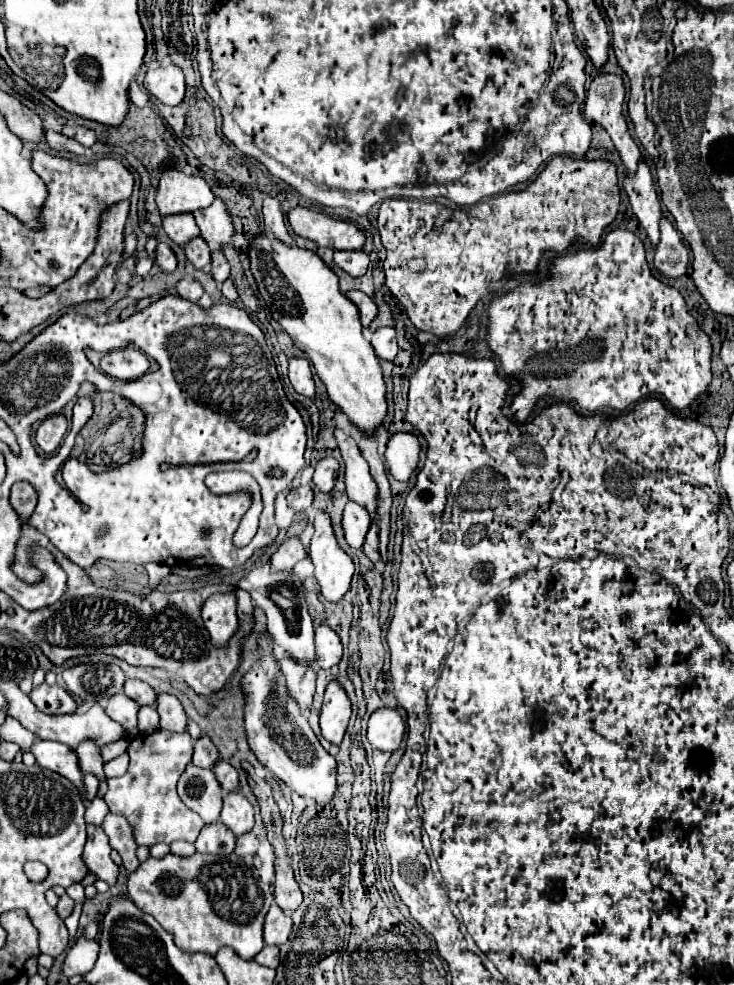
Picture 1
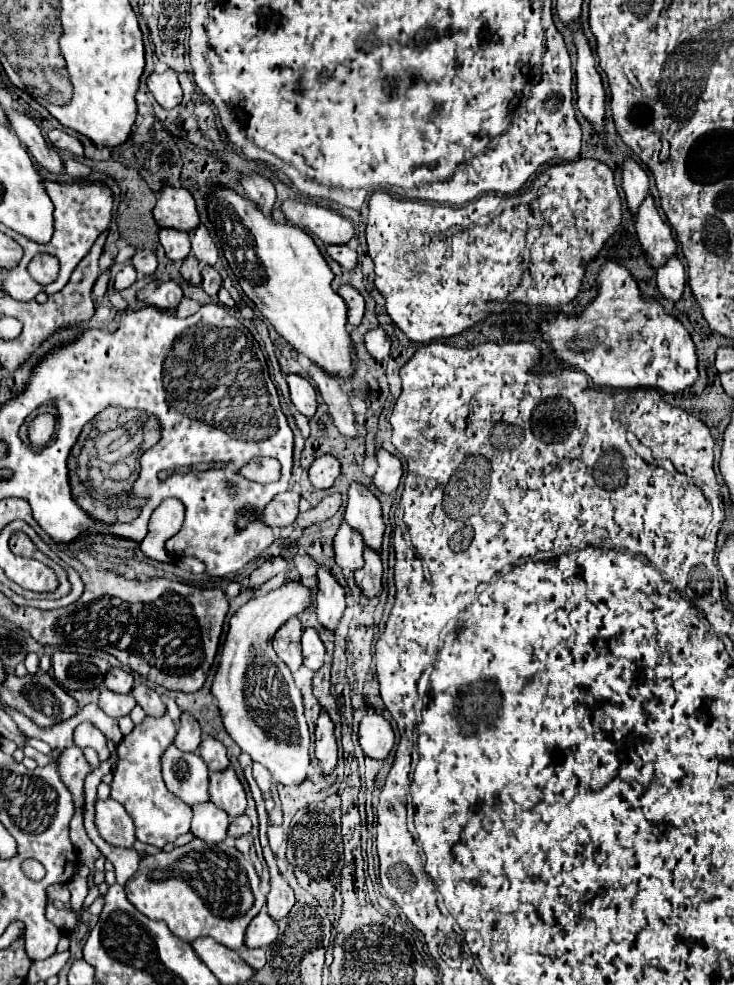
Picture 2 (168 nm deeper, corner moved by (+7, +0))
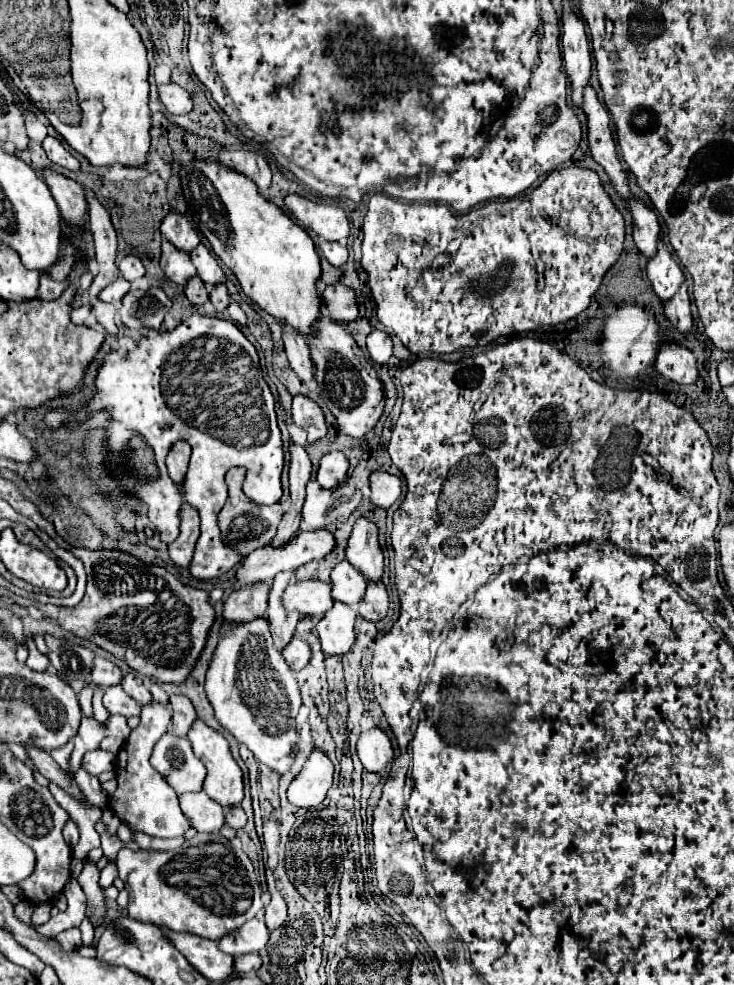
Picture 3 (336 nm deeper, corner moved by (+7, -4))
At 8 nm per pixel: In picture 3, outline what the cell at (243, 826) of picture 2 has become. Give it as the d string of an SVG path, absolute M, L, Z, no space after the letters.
M235 805L233 809L225 809L225 821L233 829L243 829L247 823L247 815L241 805Z

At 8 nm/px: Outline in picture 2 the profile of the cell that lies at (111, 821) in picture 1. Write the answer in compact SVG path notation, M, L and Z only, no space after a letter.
M111 797L97 799L97 829L105 841L111 845L133 847L135 841L135 825L127 815L125 807L121 807Z

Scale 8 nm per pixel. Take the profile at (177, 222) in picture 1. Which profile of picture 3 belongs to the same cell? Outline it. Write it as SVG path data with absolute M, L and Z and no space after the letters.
M163 241L161 247L161 269L175 283L185 283L189 277L195 275L195 267L189 259L189 253L183 253L175 245L169 245L169 241Z

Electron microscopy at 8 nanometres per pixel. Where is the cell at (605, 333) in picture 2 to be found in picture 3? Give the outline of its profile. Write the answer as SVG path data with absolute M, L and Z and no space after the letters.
M661 341L655 359L655 373L679 385L695 383L699 375L693 353L677 341Z

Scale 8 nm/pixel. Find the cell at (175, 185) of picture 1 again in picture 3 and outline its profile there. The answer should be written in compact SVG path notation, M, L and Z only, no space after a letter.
M169 211L167 217L161 221L161 235L177 249L183 249L187 253L199 245L197 231L191 227L187 217L177 211Z

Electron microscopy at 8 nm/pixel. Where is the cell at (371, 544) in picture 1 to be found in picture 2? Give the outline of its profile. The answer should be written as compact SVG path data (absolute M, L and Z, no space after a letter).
M365 549L365 567L355 571L355 583L357 587L363 591L365 597L377 597L377 593L381 591L381 575L383 575L383 567L381 567L381 559L373 549Z

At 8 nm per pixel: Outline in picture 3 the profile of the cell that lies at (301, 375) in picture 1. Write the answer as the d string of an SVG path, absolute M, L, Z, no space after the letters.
M305 395L293 397L293 421L307 431L309 443L321 439L327 433L327 425L325 425L325 417L323 417L321 407Z

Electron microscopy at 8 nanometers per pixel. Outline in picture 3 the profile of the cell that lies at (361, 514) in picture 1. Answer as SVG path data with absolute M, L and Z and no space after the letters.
M343 559L339 565L335 565L335 569L331 571L331 595L337 601L343 601L347 605L353 605L357 601L361 601L361 595L365 593L365 575L349 565L347 559Z

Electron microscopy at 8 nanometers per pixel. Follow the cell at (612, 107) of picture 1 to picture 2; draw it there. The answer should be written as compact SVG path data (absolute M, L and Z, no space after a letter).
M625 159L625 165L623 165L623 191L625 191L627 207L631 215L637 215L641 201L649 195L649 177L641 169L641 165L631 159Z

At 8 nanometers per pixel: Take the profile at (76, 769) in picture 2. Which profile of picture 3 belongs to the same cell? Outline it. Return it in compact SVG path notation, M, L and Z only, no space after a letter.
M101 749L89 751L89 753L83 755L81 767L89 775L99 775L101 771L113 771L113 767L115 767L115 755L109 753L109 751L101 751Z

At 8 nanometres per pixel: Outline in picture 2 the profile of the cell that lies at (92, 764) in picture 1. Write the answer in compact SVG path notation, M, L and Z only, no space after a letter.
M83 721L77 729L75 729L75 745L85 749L85 747L93 747L99 753L101 761L107 761L111 757L109 749L107 749L107 739L105 735L93 727L89 721Z

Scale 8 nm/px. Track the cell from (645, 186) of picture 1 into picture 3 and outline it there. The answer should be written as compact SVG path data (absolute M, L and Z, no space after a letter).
M659 235L657 253L647 263L647 277L661 301L667 301L669 297L673 297L673 293L677 293L677 289L685 281L683 271L671 257L663 235Z

